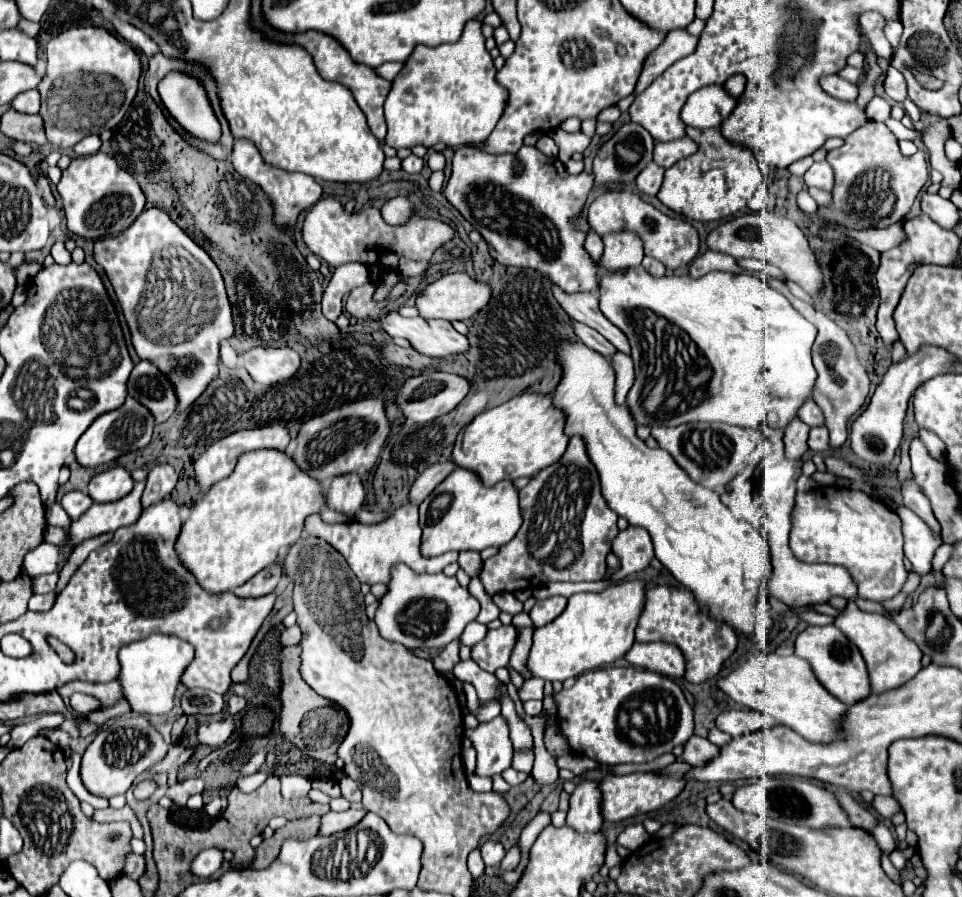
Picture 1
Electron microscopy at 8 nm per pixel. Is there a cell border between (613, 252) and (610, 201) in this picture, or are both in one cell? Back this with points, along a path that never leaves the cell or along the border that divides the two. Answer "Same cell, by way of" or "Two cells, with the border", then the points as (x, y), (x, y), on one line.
Two cells, with the border (602, 237), (606, 236), (607, 234), (612, 234), (613, 232), (620, 232), (623, 230), (634, 232), (641, 239), (641, 242), (643, 242), (644, 256)

